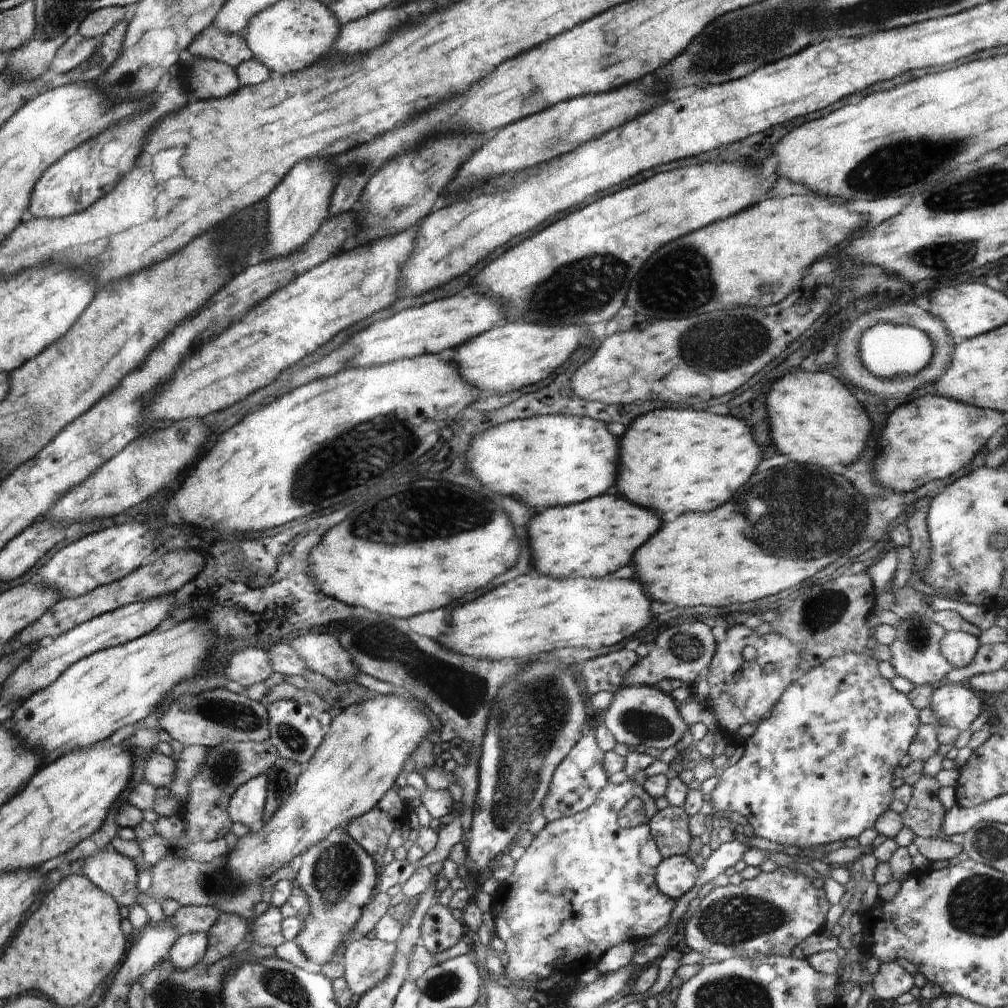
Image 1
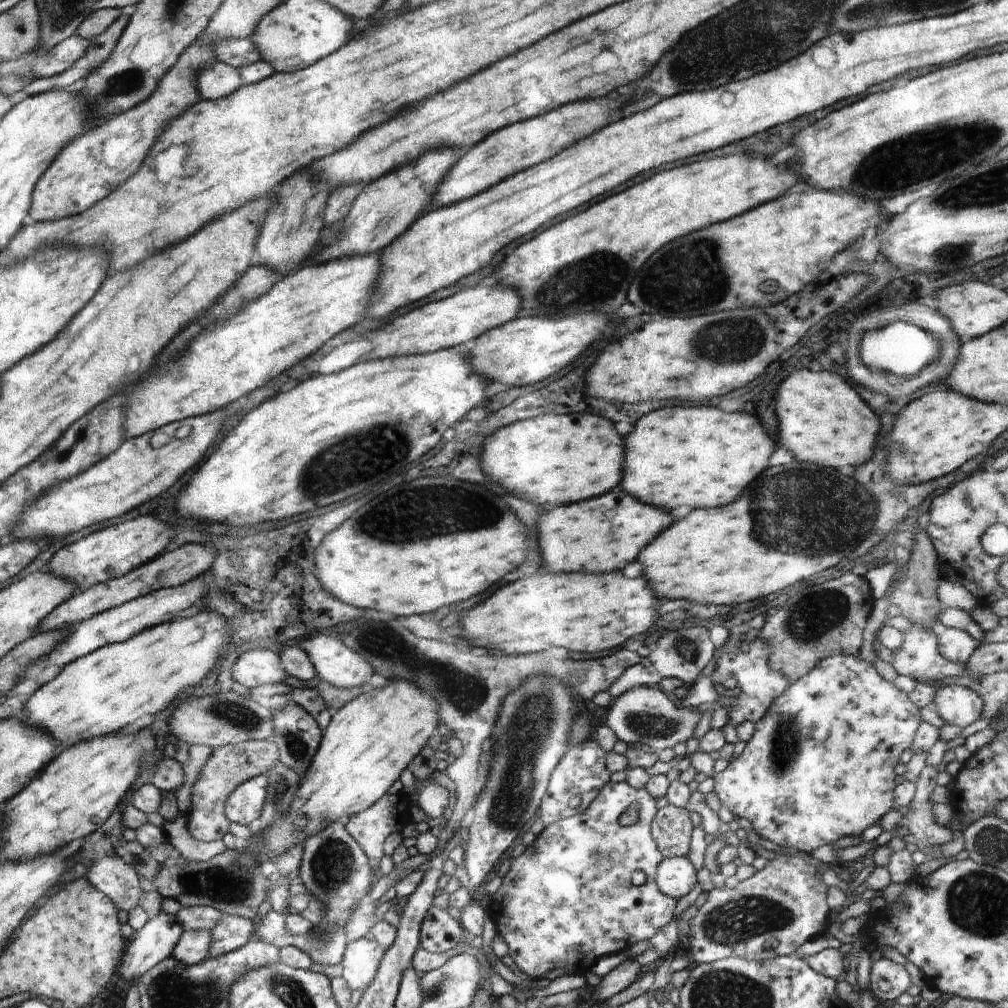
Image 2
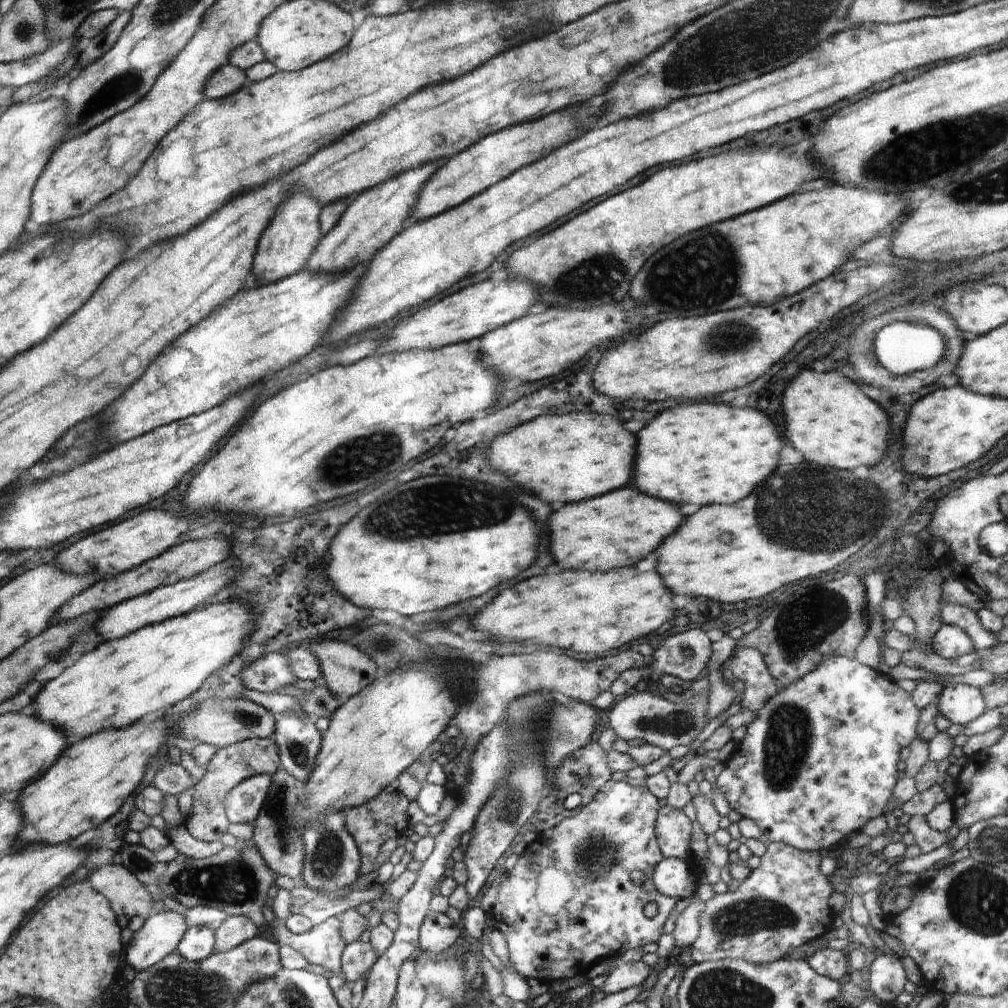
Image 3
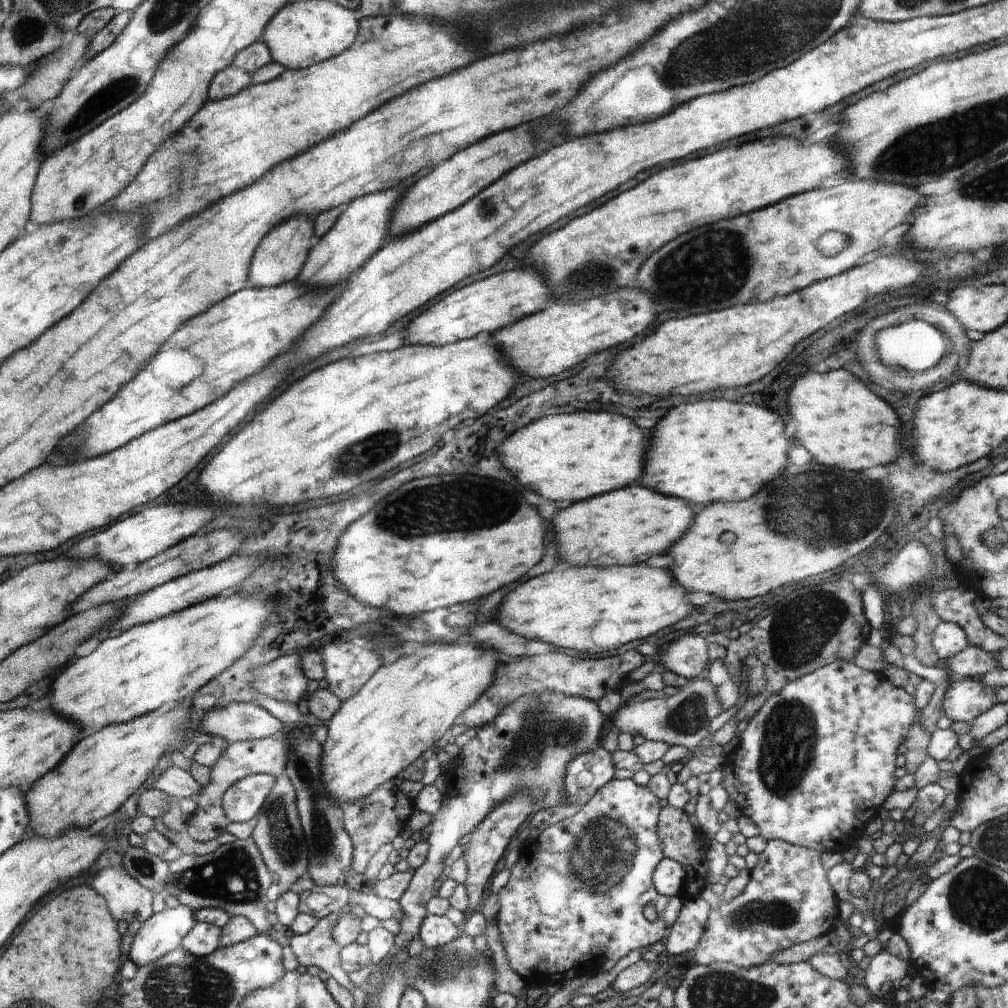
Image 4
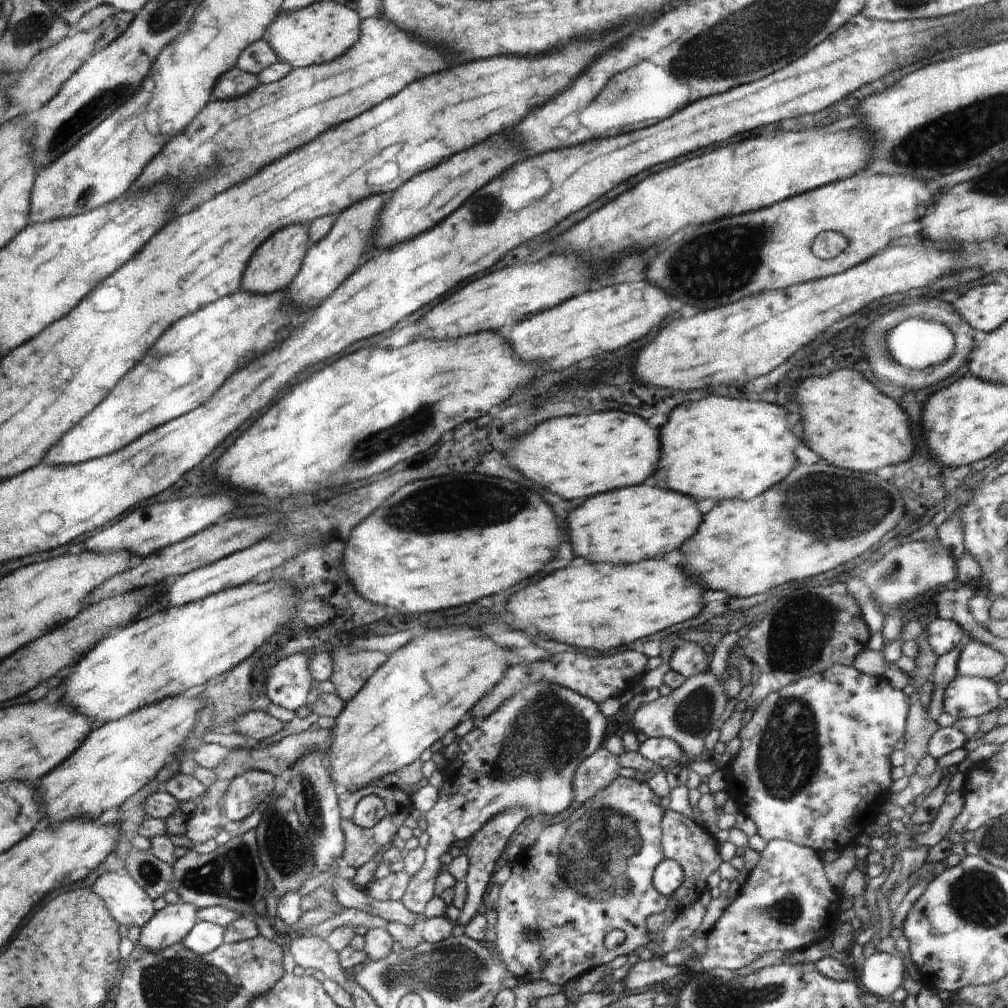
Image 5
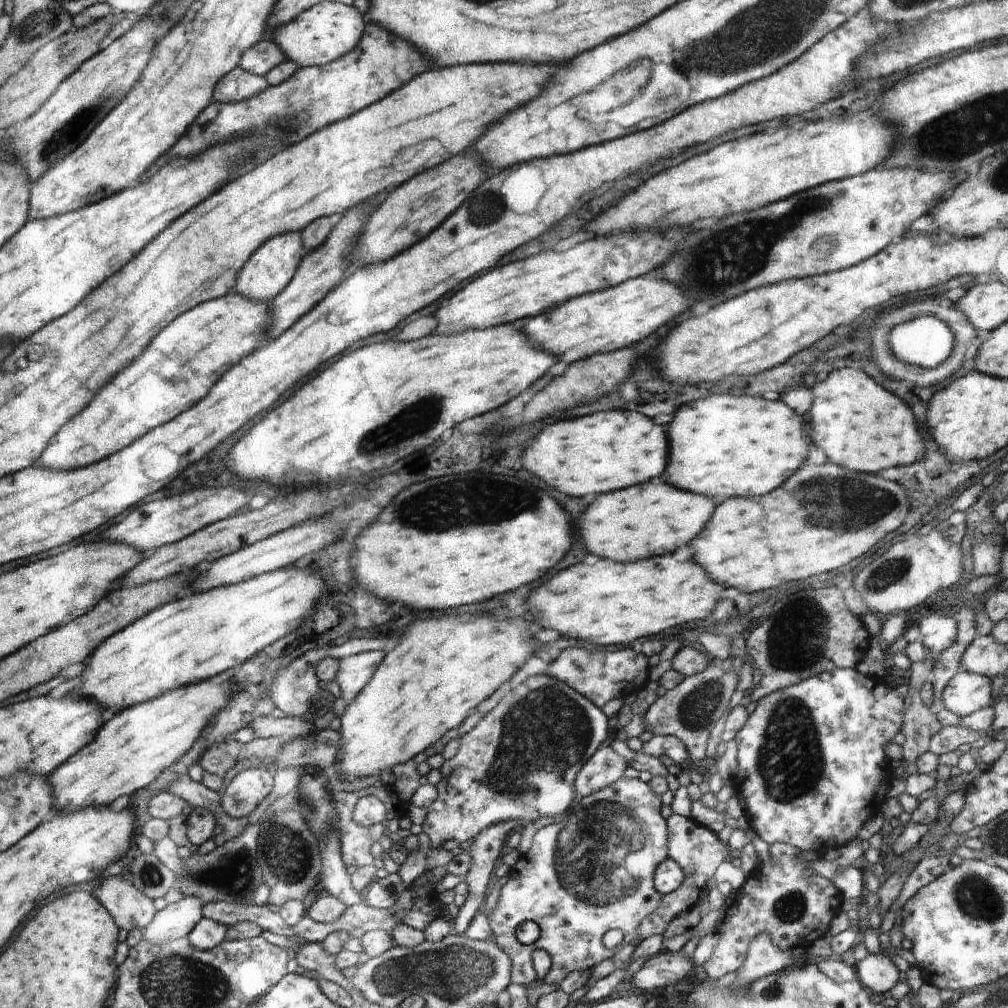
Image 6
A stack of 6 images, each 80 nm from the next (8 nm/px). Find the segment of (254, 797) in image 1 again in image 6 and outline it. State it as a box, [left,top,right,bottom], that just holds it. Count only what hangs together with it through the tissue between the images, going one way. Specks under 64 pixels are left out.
[220,768,273,819]

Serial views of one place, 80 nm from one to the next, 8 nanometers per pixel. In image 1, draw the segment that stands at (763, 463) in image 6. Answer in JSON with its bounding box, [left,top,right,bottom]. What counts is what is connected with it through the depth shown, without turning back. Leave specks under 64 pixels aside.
[616,410,761,512]

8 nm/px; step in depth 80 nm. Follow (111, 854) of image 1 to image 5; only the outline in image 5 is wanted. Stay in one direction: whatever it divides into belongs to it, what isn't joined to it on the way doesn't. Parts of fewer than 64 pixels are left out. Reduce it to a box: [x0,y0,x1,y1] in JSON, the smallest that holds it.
[94,871,154,929]

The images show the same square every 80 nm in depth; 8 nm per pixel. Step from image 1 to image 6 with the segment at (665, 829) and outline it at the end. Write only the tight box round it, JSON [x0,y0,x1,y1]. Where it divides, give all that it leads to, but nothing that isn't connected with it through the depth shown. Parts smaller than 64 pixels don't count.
[638,813,724,940]

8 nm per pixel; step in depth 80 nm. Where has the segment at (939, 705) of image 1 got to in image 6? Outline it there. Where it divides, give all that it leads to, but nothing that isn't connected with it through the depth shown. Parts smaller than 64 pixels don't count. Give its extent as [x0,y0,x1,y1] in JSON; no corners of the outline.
[942,670,995,717]

